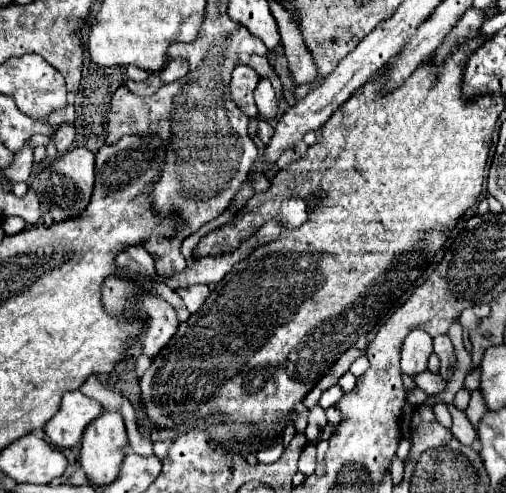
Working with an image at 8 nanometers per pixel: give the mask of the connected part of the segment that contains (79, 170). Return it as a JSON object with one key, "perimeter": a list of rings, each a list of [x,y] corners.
{"perimeter":[[[76,147],[60,157],[56,157],[52,163],[48,163],[42,173],[38,175],[34,189],[42,201],[42,205],[52,213],[54,221],[64,221],[70,217],[76,217],[90,201],[92,189],[94,189],[94,153],[86,147]]]}

